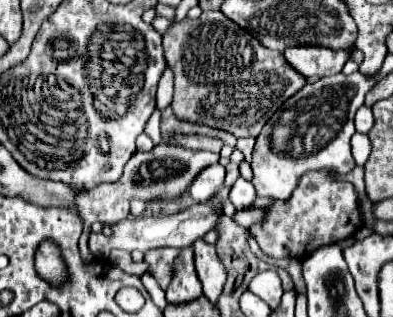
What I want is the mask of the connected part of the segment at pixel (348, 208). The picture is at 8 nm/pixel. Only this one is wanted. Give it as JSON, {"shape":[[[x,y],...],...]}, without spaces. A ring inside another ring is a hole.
{"shape":[[[305,173],[301,185],[287,203],[275,201],[263,225],[253,225],[249,233],[257,239],[265,255],[271,257],[307,257],[311,251],[337,243],[339,237],[351,237],[363,227],[355,189],[345,181],[333,181],[327,173]]]}

